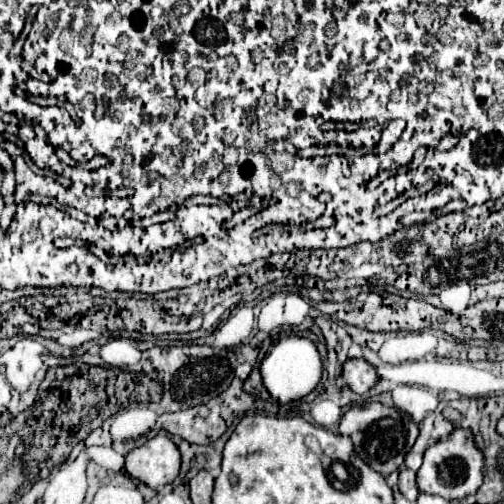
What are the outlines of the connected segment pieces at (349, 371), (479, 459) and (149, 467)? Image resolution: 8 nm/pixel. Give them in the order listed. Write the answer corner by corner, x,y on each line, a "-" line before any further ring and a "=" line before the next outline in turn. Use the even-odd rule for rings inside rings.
349,359
343,367
343,379
353,393
367,393
377,381
377,371
365,359
=
453,429
447,439
437,441
425,451
423,465
417,471
417,487
421,493
441,495
443,499
463,499
467,495
473,495
483,483
483,465
485,457
481,455
481,449
473,443
473,435
465,429
=
157,435
127,455
125,469
131,477
157,489
175,481
181,471
181,453
167,435

